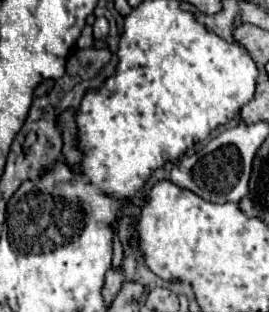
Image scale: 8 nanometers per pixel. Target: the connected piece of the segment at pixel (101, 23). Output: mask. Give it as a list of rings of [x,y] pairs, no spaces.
[[[105,17],[96,18],[92,28],[95,40],[104,40],[109,34],[109,23]]]

